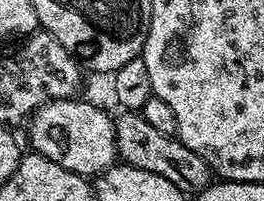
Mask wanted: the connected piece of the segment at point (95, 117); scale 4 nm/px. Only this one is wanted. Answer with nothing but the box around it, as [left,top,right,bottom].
[27,98,117,176]

